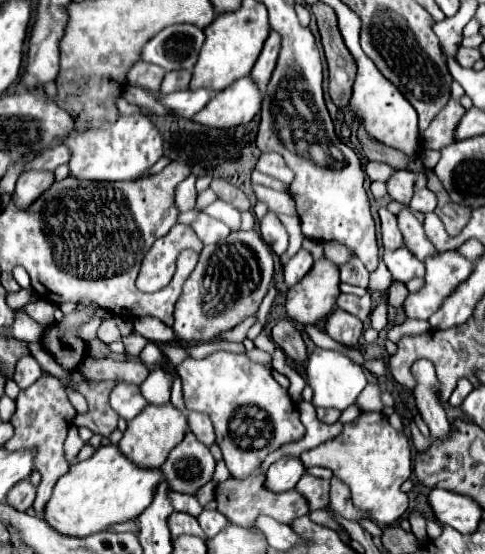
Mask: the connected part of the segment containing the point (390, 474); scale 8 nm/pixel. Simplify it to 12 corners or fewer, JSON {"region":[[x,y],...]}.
{"region":[[383,412],[301,454],[379,526],[407,510],[411,442]]}

